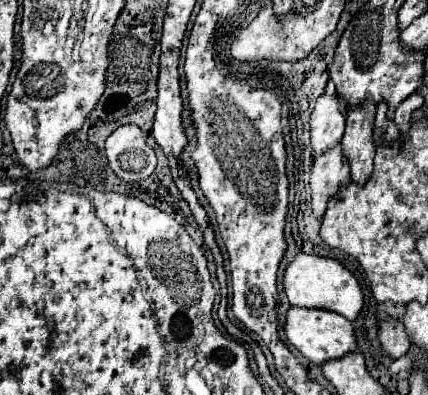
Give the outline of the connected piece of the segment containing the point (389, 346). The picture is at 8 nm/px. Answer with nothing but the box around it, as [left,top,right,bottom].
[378,320,412,358]

